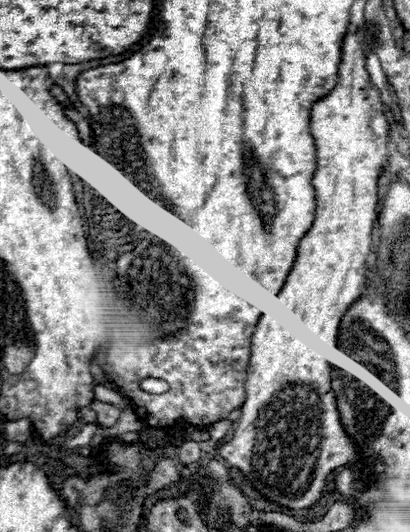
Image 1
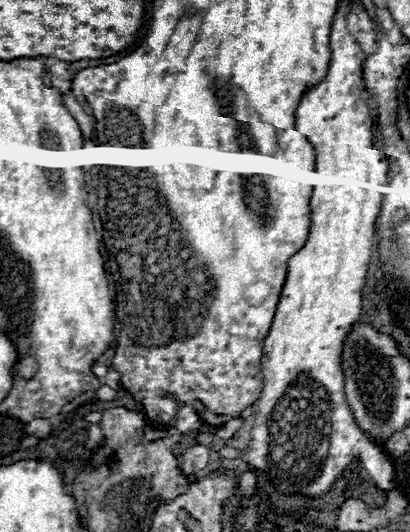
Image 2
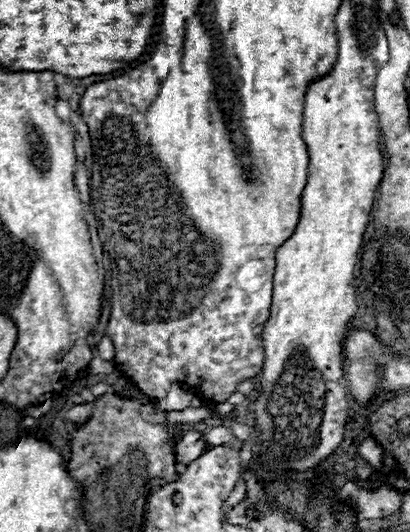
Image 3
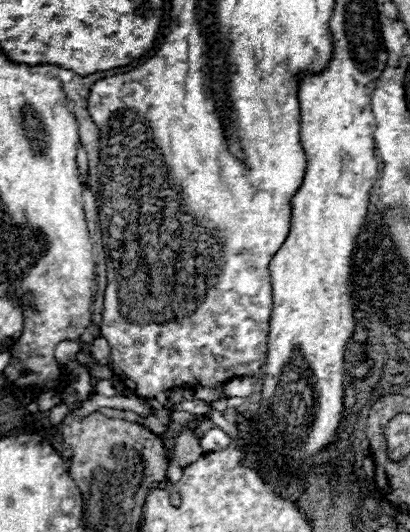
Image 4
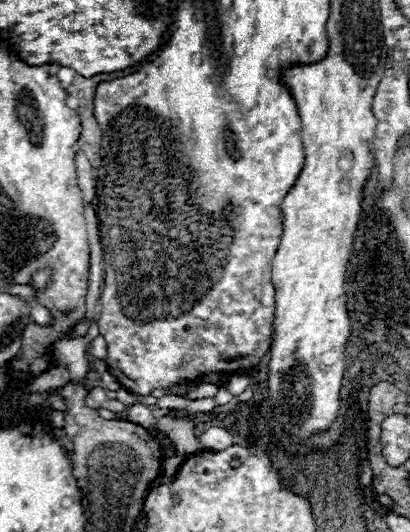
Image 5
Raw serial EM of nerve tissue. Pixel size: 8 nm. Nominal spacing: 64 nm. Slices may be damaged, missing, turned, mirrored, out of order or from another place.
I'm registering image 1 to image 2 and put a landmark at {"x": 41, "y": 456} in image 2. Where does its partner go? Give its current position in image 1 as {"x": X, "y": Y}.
{"x": 30, "y": 451}

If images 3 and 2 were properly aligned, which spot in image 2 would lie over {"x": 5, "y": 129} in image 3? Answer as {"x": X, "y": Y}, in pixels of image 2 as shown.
{"x": 15, "y": 118}

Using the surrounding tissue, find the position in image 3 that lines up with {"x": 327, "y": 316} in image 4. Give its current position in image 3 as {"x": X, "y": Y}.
{"x": 329, "y": 311}

